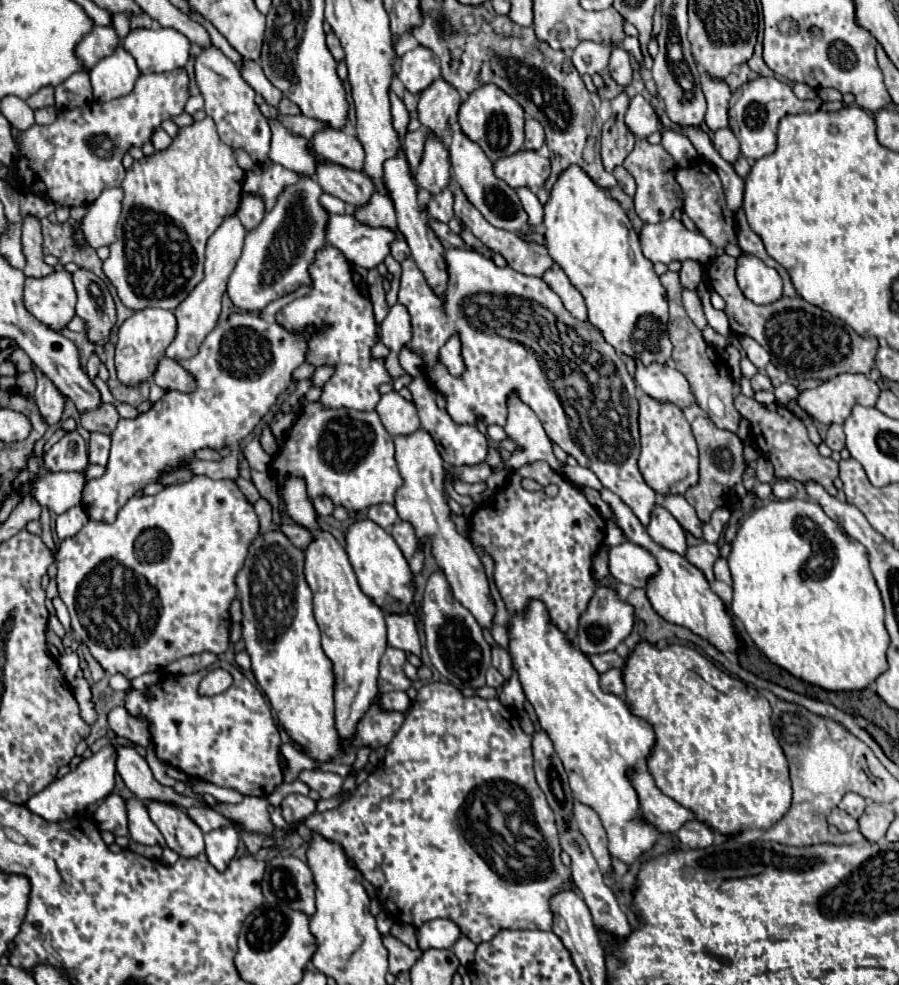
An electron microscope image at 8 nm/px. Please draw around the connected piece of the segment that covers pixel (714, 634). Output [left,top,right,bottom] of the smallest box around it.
[600,488,738,652]

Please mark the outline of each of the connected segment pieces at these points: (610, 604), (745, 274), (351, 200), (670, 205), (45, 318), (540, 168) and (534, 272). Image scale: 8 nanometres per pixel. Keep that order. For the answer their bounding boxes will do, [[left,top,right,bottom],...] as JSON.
[[576,586,634,656],[736,252,782,304],[316,162,374,206],[624,140,682,222],[24,268,76,330],[494,150,550,188],[450,180,554,276]]

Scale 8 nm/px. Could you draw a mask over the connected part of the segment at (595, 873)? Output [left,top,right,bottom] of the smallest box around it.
[560,824,630,936]

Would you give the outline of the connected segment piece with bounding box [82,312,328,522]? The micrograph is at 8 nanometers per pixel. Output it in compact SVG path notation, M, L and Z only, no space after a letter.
M234 312L234 314L230 314L228 320L226 320L224 324L218 324L218 326L204 338L204 342L200 344L200 350L198 350L196 356L192 356L190 360L178 360L178 364L180 364L184 370L188 370L188 372L194 376L194 380L196 380L196 388L194 388L192 392L184 392L184 394L182 394L182 392L178 392L178 390L166 390L164 396L162 396L158 402L154 402L152 408L150 408L148 412L136 416L134 420L120 420L116 432L112 432L112 450L110 450L110 460L108 460L108 466L106 466L106 474L104 474L102 478L98 478L98 480L90 480L90 482L86 484L86 488L84 488L84 500L82 500L82 504L84 504L84 510L88 512L88 516L94 518L94 520L108 520L108 522L112 522L112 520L116 518L116 512L128 502L128 498L132 498L132 496L134 496L138 490L142 490L146 484L156 482L156 478L158 478L160 474L164 474L164 472L168 472L168 470L176 470L180 458L192 458L192 456L194 456L194 450L198 450L198 448L222 450L222 448L232 448L232 446L240 444L240 442L256 428L256 424L264 418L264 414L278 402L278 398L292 386L292 372L294 372L298 366L302 366L302 364L306 362L310 338L316 336L316 334L320 334L320 332L324 332L326 328L328 328L328 324L312 324L312 326L306 326L302 332L294 332L294 330L286 330L286 328L280 326L278 322L266 322L266 320L260 318L258 314L250 314L250 312Z

